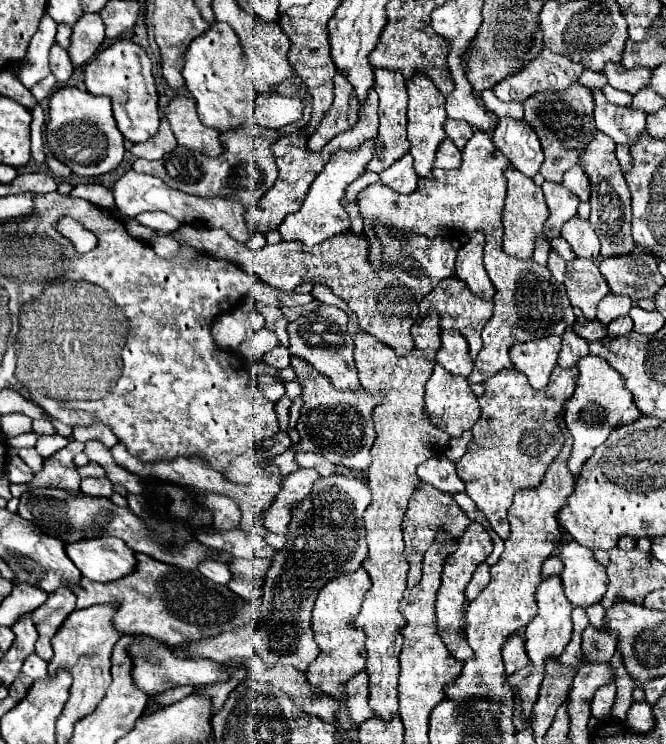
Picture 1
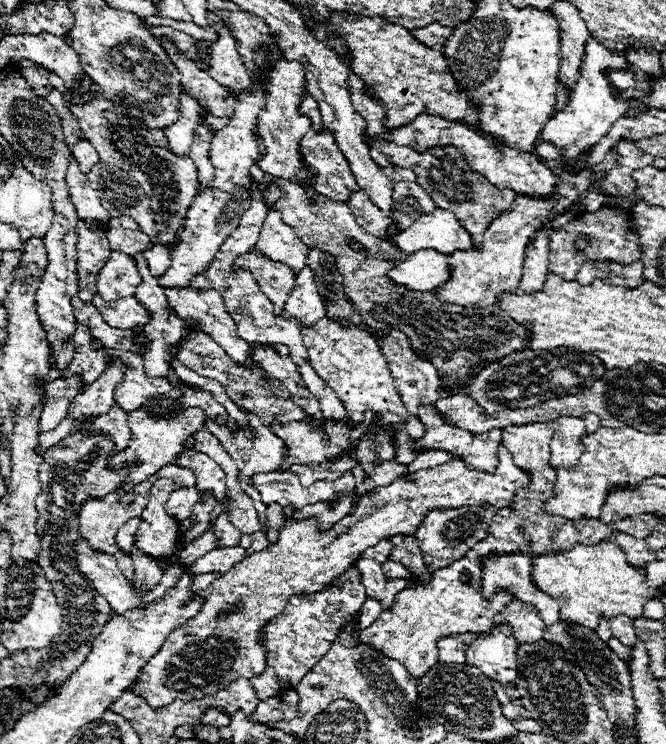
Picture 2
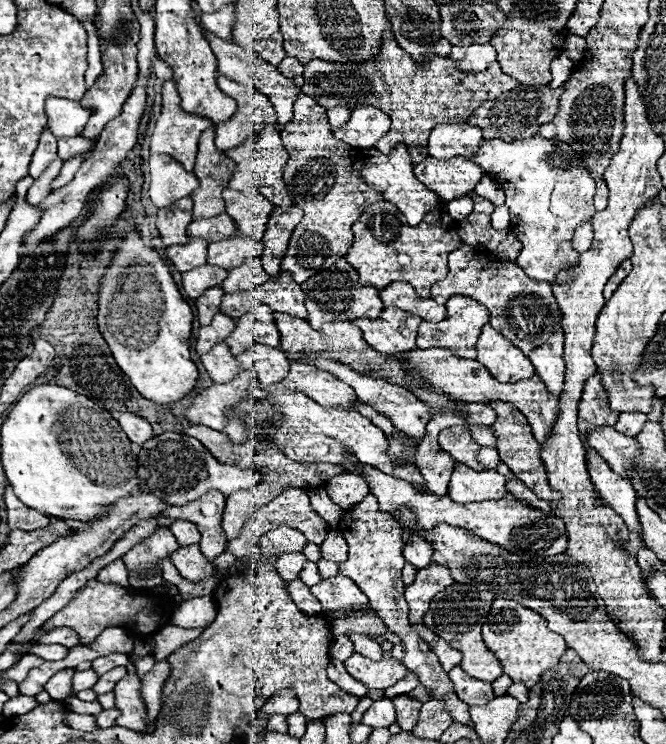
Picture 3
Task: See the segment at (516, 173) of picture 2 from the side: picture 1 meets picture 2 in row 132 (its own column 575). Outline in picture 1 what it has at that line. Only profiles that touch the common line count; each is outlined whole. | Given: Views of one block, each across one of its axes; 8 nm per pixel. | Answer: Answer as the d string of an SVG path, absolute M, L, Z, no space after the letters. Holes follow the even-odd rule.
M584 356L576 364L578 368L578 380L576 380L576 390L572 398L566 402L566 412L564 412L564 422L574 436L574 448L568 460L568 468L572 476L578 476L582 470L582 464L594 454L594 450L606 442L612 430L634 422L640 418L640 412L632 400L632 392L624 388L622 376L612 370L606 360L600 360L598 356Z

